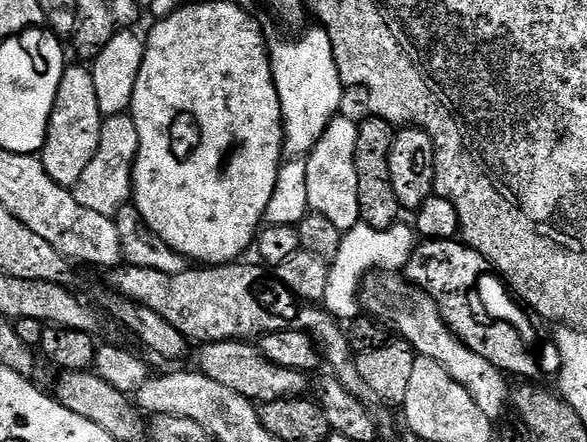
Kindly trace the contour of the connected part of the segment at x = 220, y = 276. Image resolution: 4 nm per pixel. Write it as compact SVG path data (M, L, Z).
M246 262L198 266L193 269L195 272L187 270L180 274L119 266L109 273L109 287L118 295L154 310L164 322L172 322L187 341L198 340L199 345L221 340L250 342L275 331L276 324L273 314L254 297L254 283L261 278L263 269L257 263L242 263Z

